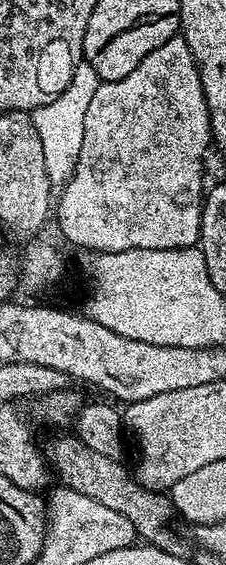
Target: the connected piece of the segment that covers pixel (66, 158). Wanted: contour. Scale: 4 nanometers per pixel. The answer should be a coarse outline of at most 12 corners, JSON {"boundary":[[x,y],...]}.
{"boundary":[[86,60],[34,111],[52,180],[75,173],[101,79]]}

